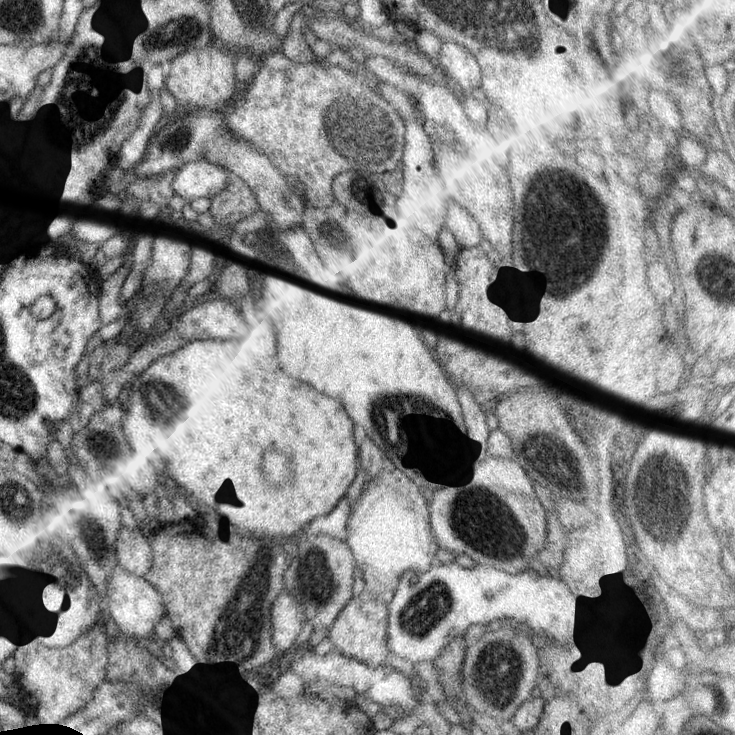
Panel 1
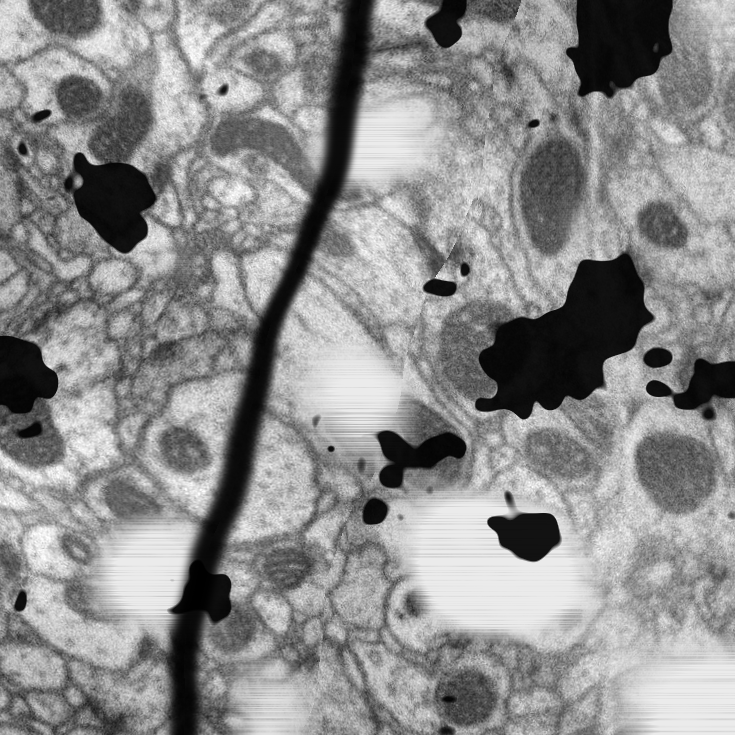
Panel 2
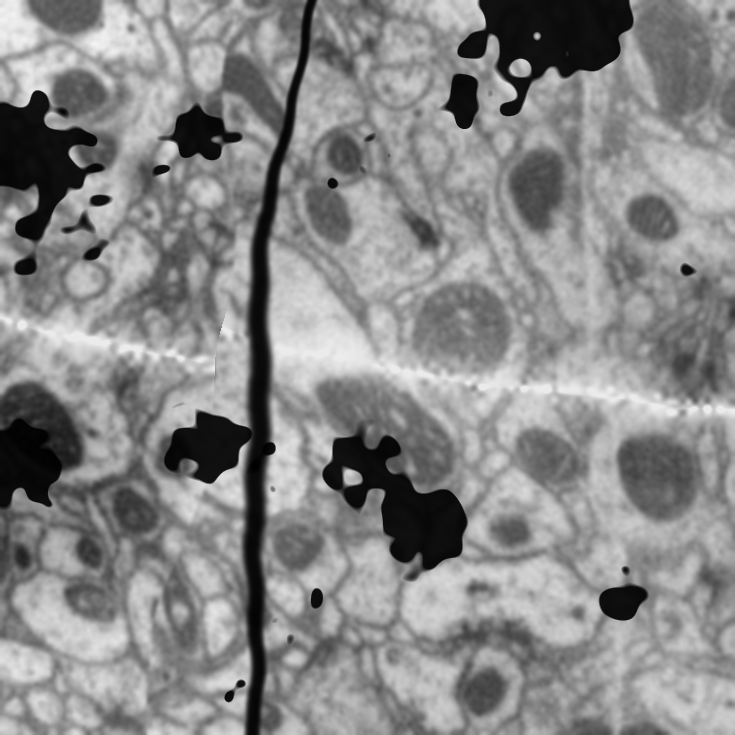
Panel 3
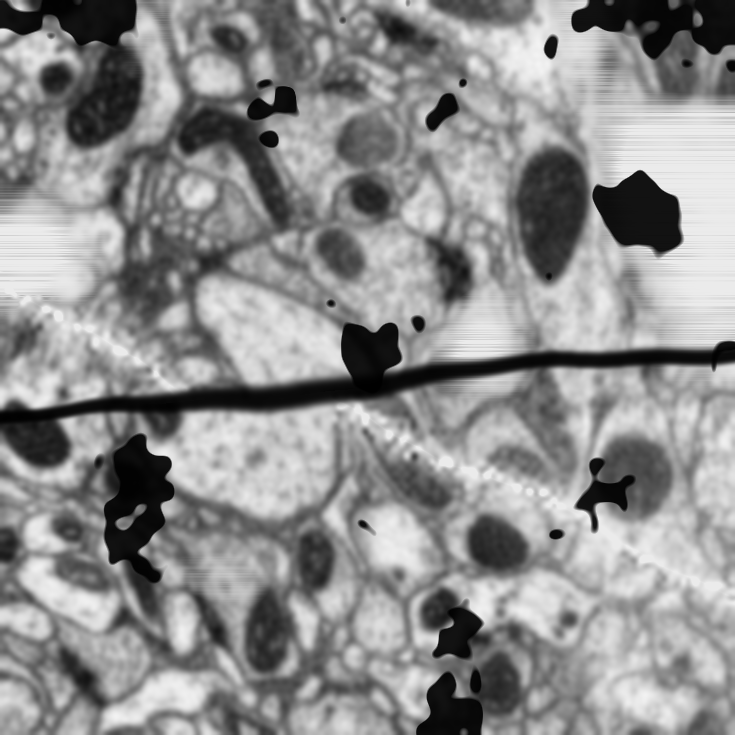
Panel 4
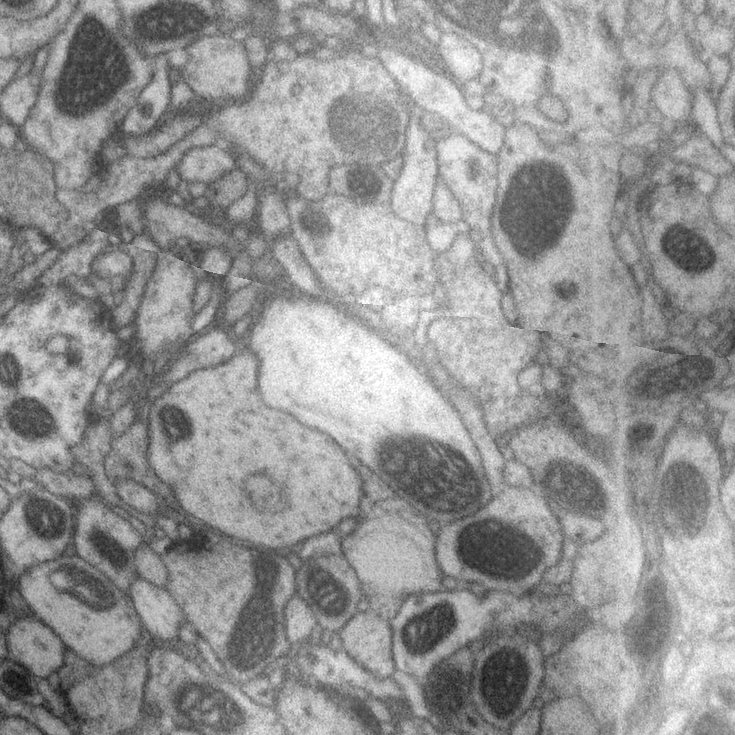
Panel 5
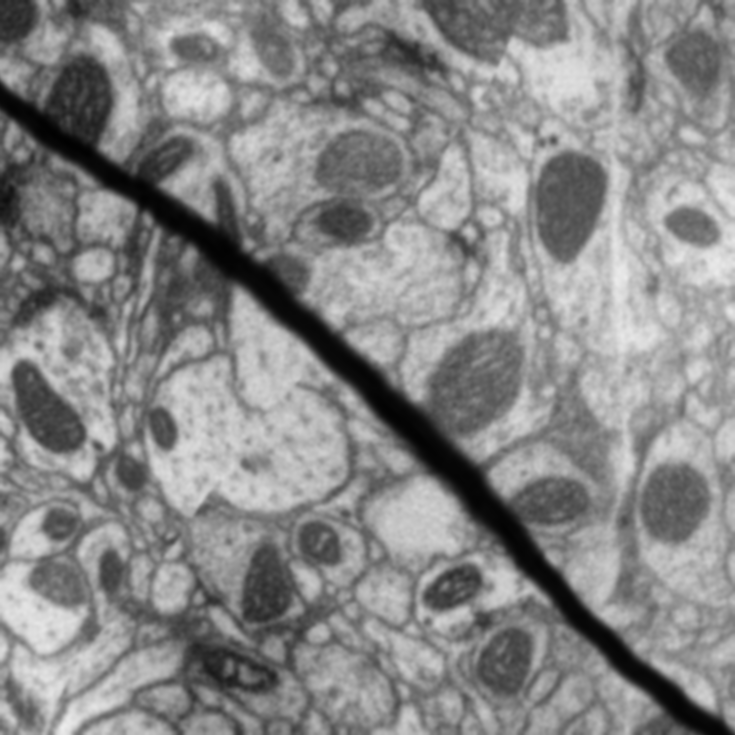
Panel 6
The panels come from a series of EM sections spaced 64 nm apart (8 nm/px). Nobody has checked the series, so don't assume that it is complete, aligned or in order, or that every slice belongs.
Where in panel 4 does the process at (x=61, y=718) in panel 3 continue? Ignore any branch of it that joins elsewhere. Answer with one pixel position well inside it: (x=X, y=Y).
(x=32, y=654)

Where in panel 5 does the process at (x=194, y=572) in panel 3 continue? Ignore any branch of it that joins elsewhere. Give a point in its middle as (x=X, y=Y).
(x=151, y=565)

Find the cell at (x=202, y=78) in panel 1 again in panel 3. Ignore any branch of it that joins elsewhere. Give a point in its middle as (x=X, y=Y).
(x=210, y=65)

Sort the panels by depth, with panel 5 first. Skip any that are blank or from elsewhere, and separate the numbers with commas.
5, 1, 6, 4, 2, 3

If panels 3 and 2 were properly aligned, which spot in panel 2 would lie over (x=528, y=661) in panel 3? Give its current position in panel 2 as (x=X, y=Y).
(x=515, y=670)

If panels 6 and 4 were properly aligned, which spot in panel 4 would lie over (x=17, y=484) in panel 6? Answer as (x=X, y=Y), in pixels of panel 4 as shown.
(x=2, y=493)

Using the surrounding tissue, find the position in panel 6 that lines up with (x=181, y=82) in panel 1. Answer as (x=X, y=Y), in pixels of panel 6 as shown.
(x=178, y=102)

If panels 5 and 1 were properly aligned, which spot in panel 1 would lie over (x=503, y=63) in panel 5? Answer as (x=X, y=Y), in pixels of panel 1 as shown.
(x=500, y=71)

